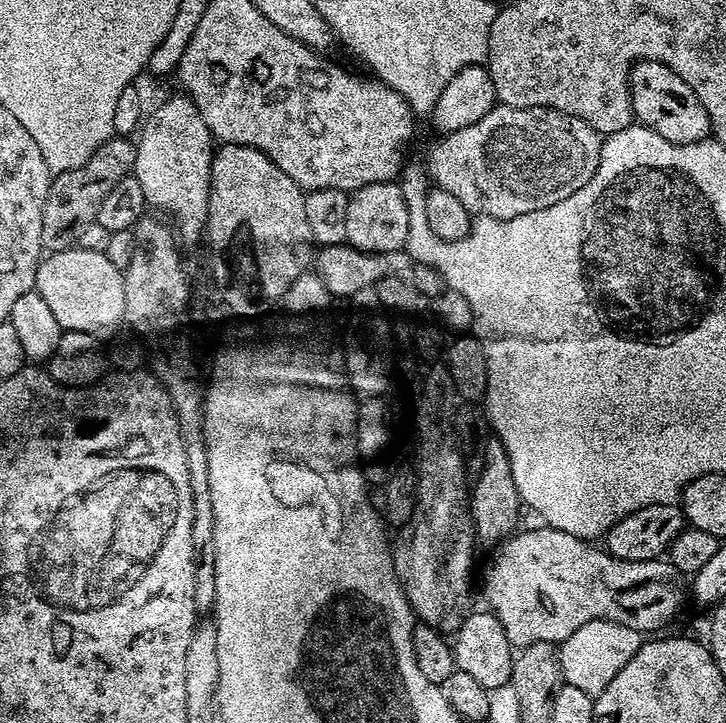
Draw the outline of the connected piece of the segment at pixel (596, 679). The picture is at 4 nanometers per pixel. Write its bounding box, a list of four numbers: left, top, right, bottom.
[558,620,642,697]

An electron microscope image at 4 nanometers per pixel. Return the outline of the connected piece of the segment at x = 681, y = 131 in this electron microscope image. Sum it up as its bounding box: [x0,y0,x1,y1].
[630,60,710,144]

